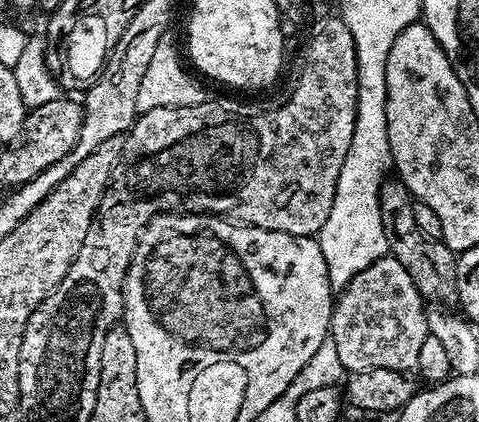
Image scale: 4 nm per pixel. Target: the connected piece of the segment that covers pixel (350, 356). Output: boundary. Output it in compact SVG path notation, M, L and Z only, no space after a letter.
M390 254L381 257L373 266L361 270L347 283L346 288L338 293L331 310L331 331L329 336L337 344L341 366L348 373L365 370L397 370L414 373L419 367L421 345L429 335L427 330L427 308L417 286L413 286L413 278L409 278L409 270L397 262Z

